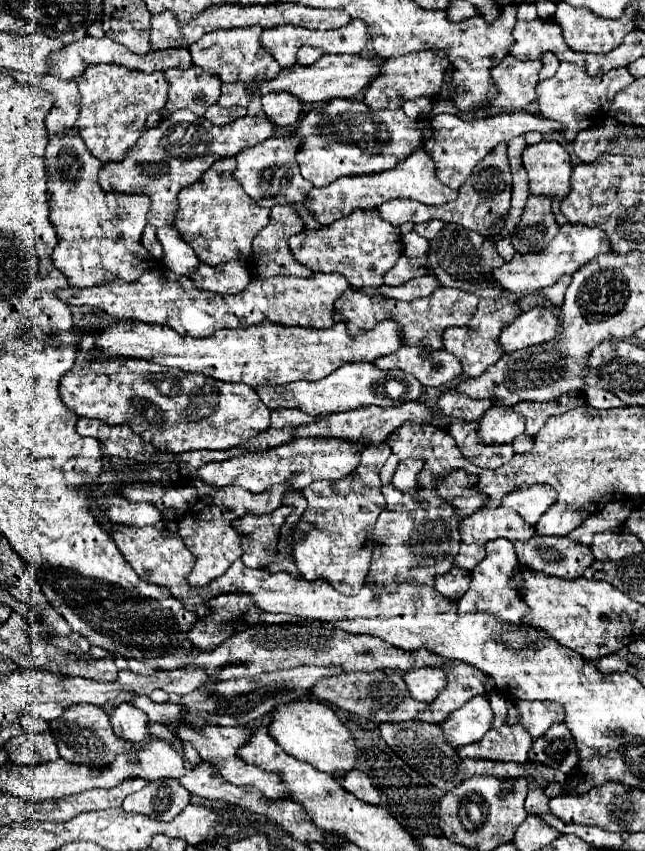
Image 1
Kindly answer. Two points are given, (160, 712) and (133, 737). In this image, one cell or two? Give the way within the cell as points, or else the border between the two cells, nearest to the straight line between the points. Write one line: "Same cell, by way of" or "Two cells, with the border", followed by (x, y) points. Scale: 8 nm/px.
Two cells, with the border (113, 708), (119, 707), (120, 705), (122, 705), (122, 703), (129, 703), (130, 705), (133, 705), (140, 711), (143, 711), (148, 716), (149, 720)

